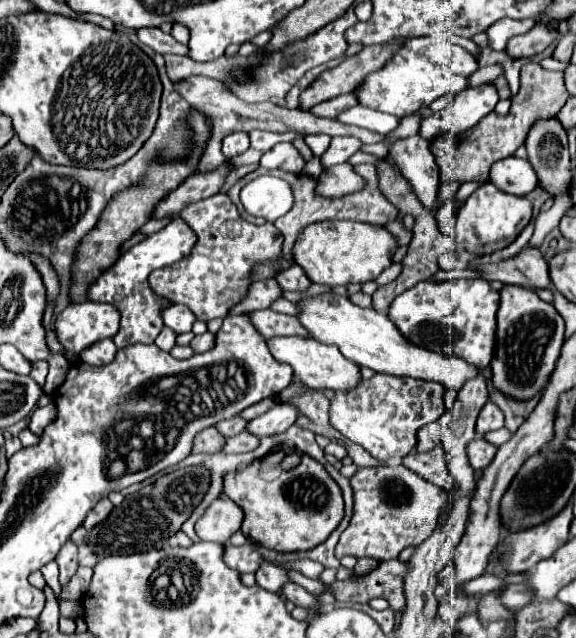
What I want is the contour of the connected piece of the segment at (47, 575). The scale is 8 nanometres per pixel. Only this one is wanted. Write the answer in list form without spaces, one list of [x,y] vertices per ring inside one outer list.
[[[48,562],[46,566],[42,566],[42,568],[40,568],[40,572],[42,572],[42,576],[44,576],[46,584],[52,588],[54,596],[58,598],[58,596],[60,596],[60,592],[62,592],[62,588],[60,588],[60,582],[58,582],[58,566],[56,566],[56,562]]]

